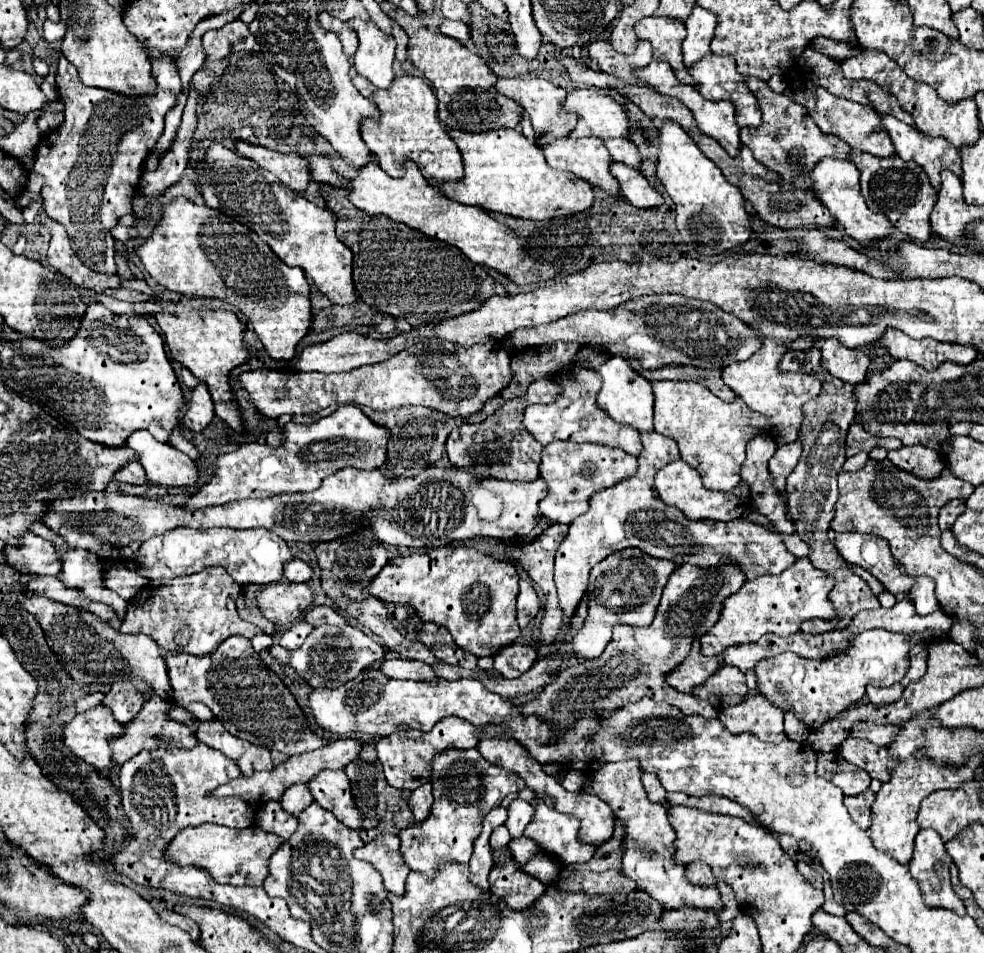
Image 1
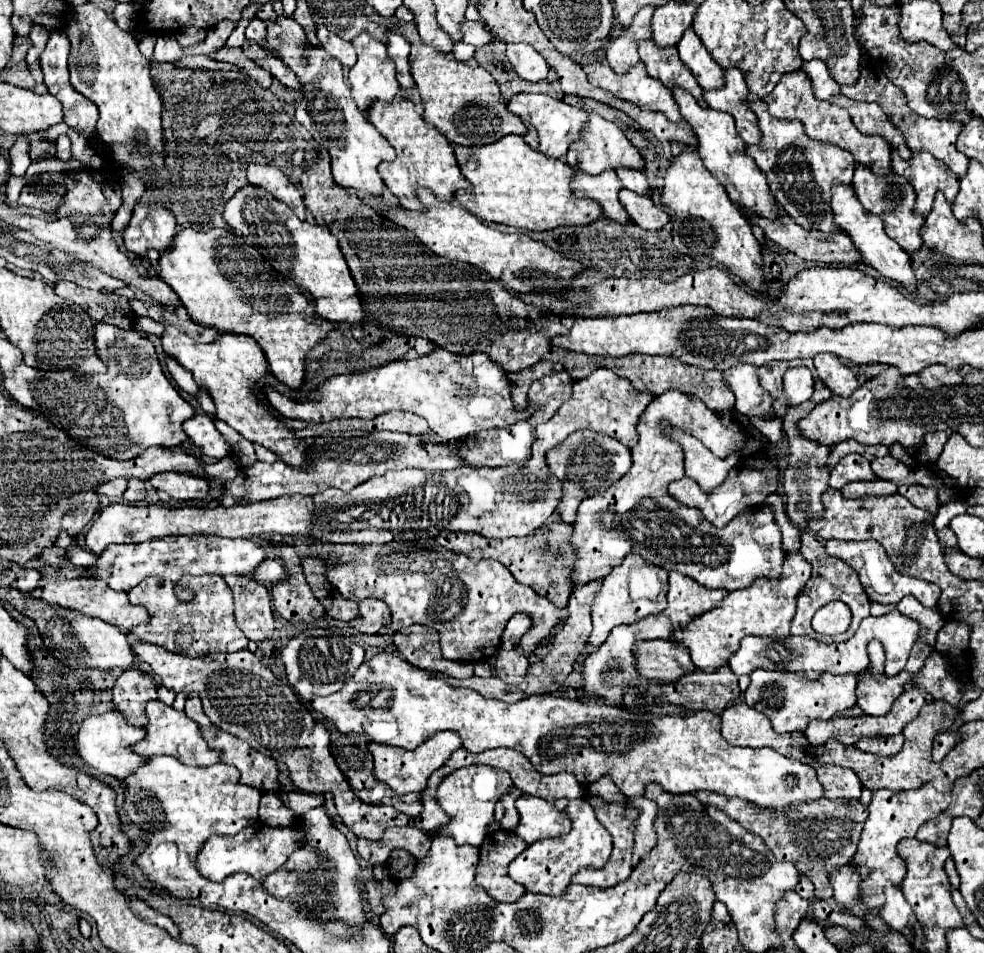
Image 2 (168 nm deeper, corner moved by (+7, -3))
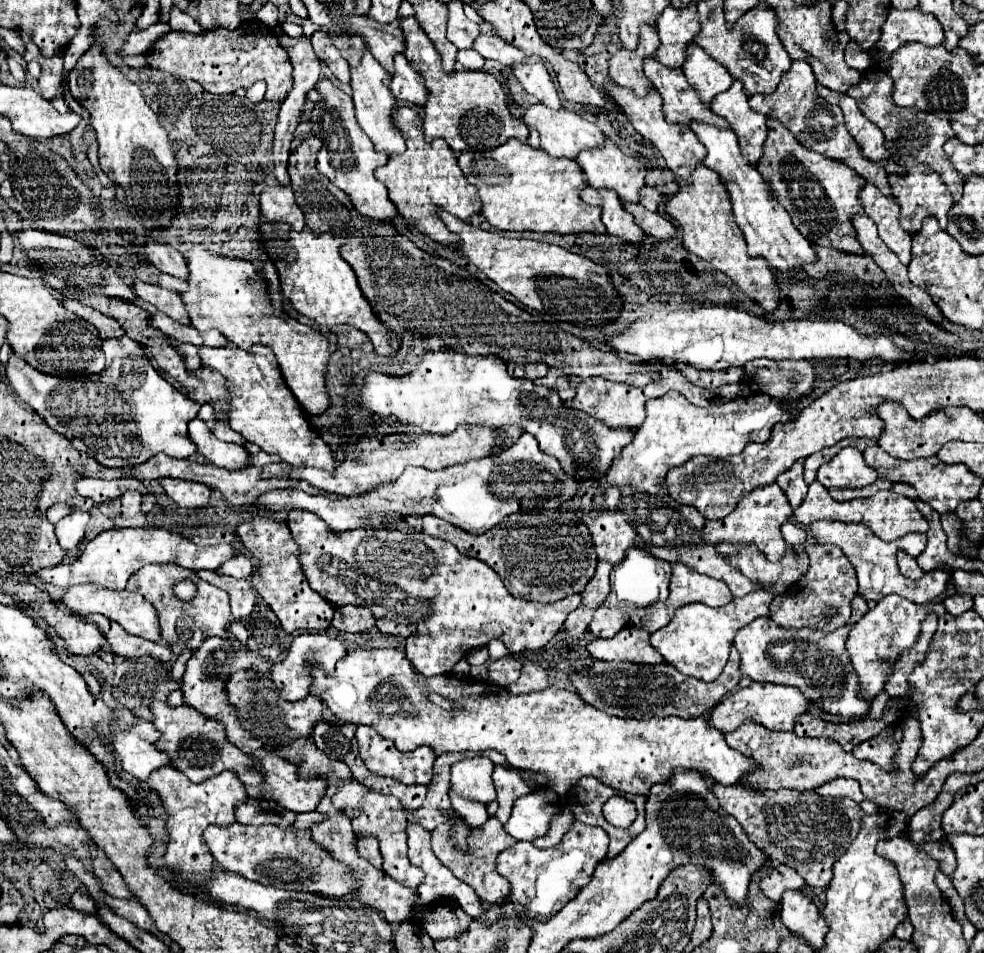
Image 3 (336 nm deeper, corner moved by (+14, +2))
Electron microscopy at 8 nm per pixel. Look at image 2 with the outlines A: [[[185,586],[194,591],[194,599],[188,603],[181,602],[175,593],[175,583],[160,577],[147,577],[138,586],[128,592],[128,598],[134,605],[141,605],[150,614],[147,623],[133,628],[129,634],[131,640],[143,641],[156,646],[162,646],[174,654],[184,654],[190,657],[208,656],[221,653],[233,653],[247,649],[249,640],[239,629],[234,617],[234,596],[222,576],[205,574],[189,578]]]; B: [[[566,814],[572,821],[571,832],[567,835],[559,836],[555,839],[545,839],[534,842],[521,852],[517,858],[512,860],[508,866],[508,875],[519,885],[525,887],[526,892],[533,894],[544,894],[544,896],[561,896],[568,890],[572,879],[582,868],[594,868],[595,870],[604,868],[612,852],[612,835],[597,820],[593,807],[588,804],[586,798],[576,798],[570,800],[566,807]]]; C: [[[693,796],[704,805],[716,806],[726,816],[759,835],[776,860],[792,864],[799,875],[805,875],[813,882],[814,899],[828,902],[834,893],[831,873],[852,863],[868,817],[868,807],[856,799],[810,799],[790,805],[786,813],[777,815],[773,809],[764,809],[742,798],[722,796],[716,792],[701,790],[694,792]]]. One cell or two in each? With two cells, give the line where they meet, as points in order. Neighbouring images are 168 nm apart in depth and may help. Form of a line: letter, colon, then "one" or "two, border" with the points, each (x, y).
A: one
B: one
C: one

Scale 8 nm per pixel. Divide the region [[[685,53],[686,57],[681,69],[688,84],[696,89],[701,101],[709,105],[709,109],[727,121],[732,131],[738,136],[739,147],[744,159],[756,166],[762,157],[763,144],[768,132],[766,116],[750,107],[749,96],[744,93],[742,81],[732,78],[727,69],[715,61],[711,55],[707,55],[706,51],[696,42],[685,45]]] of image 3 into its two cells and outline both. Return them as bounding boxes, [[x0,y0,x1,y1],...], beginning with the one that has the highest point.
[[681,42,734,105],[709,78,768,166]]

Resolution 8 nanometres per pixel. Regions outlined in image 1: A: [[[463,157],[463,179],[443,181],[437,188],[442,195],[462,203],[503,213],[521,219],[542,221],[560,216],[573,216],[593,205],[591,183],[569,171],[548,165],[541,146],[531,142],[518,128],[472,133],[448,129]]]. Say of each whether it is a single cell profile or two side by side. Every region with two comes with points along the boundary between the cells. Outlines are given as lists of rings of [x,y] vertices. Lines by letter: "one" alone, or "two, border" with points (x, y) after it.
A: one

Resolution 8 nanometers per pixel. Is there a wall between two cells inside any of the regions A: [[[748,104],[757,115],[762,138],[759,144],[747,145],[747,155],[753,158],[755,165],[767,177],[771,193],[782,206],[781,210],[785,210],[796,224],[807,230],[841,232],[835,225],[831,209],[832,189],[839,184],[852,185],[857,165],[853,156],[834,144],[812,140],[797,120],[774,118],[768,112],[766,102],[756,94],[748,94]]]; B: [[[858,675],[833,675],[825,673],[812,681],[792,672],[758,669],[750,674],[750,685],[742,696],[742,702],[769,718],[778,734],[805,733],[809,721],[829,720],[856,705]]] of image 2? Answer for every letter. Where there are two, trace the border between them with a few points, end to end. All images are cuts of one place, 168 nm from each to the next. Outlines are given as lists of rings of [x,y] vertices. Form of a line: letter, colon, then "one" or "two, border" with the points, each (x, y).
A: one
B: one

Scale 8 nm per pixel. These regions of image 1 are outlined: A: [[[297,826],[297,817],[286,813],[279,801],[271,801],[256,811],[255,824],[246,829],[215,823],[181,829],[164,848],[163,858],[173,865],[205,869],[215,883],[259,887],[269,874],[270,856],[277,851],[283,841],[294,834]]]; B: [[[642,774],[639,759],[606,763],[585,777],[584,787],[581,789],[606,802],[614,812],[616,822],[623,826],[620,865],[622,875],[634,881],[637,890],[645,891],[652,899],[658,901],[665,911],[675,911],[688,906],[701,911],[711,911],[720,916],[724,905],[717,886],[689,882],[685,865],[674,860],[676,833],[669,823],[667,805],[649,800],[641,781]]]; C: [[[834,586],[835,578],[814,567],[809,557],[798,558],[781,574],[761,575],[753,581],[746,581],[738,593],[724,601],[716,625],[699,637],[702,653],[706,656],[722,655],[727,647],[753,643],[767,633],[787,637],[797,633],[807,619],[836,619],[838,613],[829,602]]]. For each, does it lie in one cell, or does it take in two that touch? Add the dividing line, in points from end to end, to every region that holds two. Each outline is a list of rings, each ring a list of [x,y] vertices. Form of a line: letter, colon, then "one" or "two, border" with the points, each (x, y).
A: two, border (254, 824), (270, 832), (285, 839)
B: one
C: one

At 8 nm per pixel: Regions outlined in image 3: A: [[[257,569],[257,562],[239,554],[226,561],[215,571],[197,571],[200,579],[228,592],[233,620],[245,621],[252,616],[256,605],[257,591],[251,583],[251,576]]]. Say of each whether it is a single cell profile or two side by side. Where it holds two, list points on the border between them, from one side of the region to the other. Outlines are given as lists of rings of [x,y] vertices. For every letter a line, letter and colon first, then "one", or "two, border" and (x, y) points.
A: two, border (215, 572), (228, 574), (236, 578), (249, 579)

